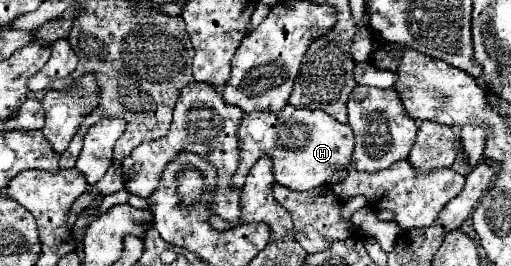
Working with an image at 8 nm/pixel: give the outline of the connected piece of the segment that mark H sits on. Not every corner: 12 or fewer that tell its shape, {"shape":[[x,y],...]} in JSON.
{"shape":[[286,104],[240,122],[236,188],[262,154],[292,190],[352,168],[352,128]]}

